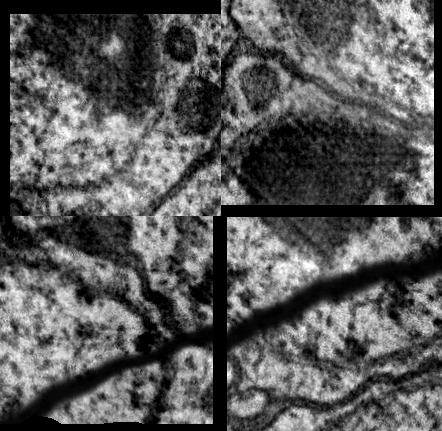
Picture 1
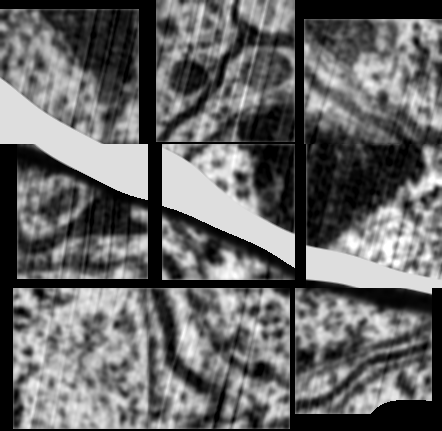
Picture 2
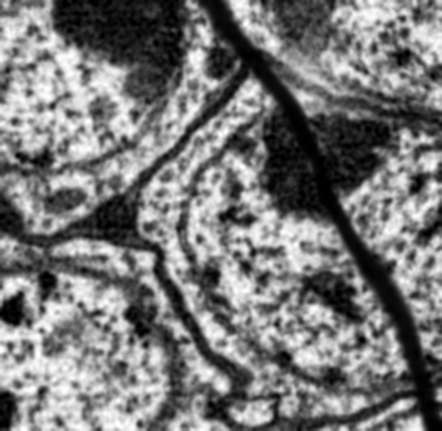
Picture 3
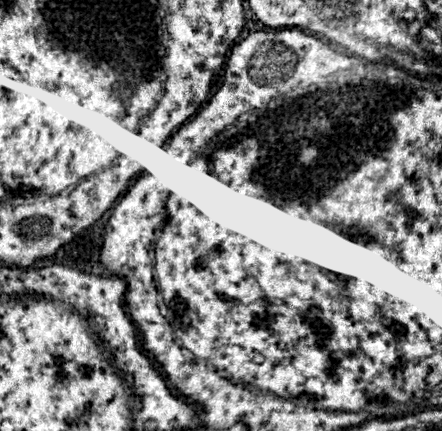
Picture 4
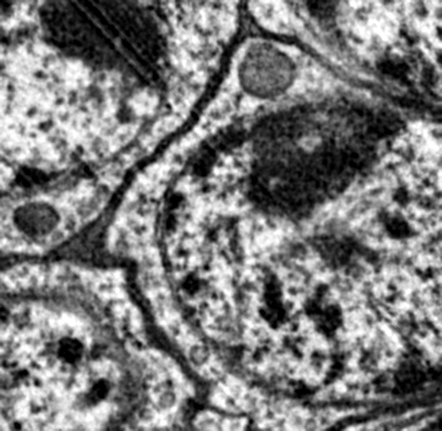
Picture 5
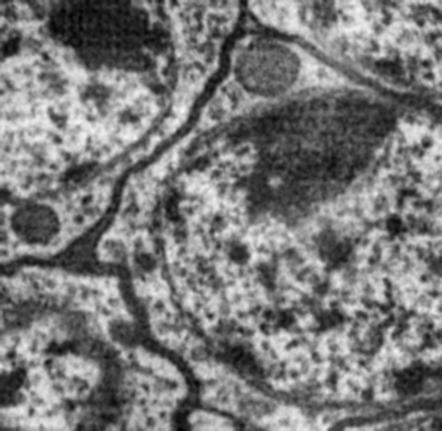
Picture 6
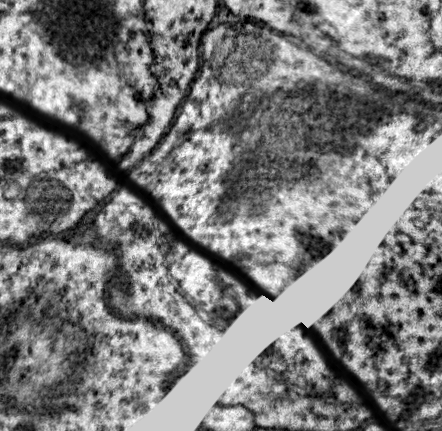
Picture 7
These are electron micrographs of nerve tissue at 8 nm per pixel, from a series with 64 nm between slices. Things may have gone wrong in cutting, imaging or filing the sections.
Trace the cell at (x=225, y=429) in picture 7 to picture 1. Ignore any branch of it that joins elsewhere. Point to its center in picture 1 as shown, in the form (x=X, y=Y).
(x=251, y=404)

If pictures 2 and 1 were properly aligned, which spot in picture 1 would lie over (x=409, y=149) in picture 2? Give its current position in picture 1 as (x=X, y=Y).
(x=394, y=139)

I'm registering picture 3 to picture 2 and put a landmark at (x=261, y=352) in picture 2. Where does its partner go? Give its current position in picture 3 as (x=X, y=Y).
(x=286, y=343)

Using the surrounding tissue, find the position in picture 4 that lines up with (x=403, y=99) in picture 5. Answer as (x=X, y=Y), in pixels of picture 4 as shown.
(x=420, y=69)

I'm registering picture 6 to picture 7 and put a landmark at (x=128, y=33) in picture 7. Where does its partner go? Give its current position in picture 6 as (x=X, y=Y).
(x=149, y=30)

